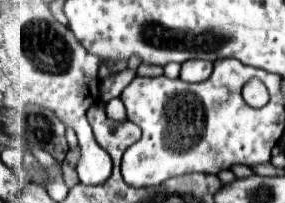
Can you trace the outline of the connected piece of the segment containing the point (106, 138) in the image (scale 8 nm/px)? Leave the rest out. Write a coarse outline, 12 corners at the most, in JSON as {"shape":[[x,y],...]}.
{"shape":[[103,102],[93,104],[87,120],[95,140],[113,162],[141,138],[129,120],[107,118]]}

